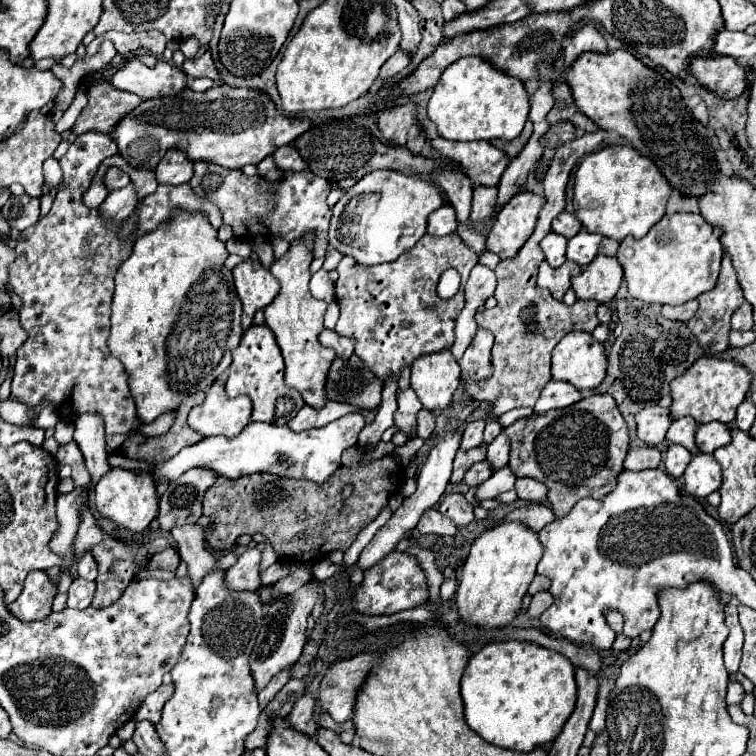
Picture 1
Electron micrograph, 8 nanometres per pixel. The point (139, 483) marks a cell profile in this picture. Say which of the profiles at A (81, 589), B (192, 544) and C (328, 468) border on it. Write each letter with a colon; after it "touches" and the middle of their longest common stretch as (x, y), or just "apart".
A: apart
B: apart
C: touches (152, 478)

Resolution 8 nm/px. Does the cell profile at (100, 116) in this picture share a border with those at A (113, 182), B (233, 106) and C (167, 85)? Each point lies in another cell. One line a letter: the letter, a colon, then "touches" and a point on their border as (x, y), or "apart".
A: apart
B: touches (125, 115)
C: touches (125, 91)

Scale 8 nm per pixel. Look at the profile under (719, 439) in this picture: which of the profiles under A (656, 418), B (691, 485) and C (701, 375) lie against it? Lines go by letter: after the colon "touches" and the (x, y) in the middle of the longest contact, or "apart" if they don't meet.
A: apart
B: touches (706, 452)
C: touches (715, 420)

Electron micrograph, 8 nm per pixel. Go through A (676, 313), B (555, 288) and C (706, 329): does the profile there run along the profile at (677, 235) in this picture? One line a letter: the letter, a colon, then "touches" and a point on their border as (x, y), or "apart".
A: touches (678, 304)
B: apart
C: touches (717, 277)

